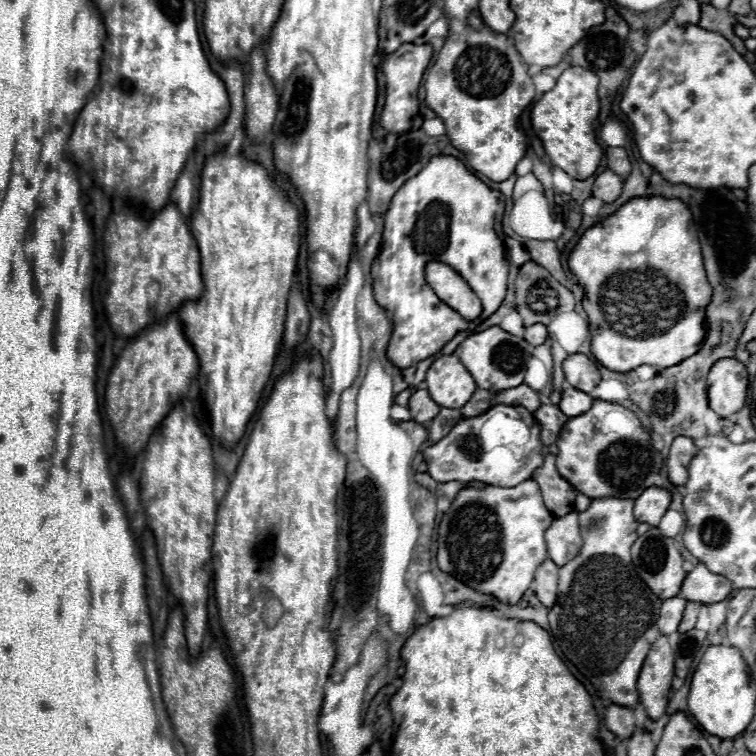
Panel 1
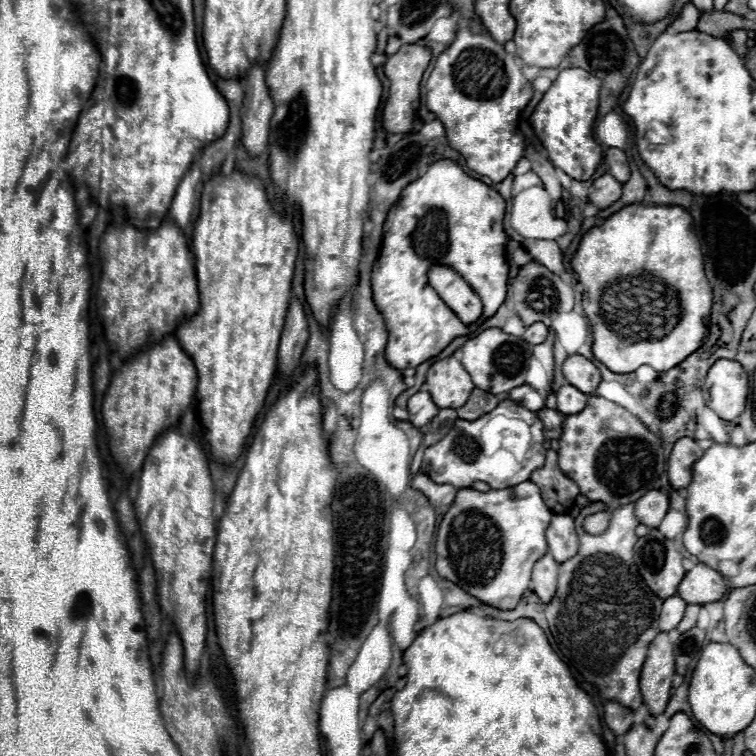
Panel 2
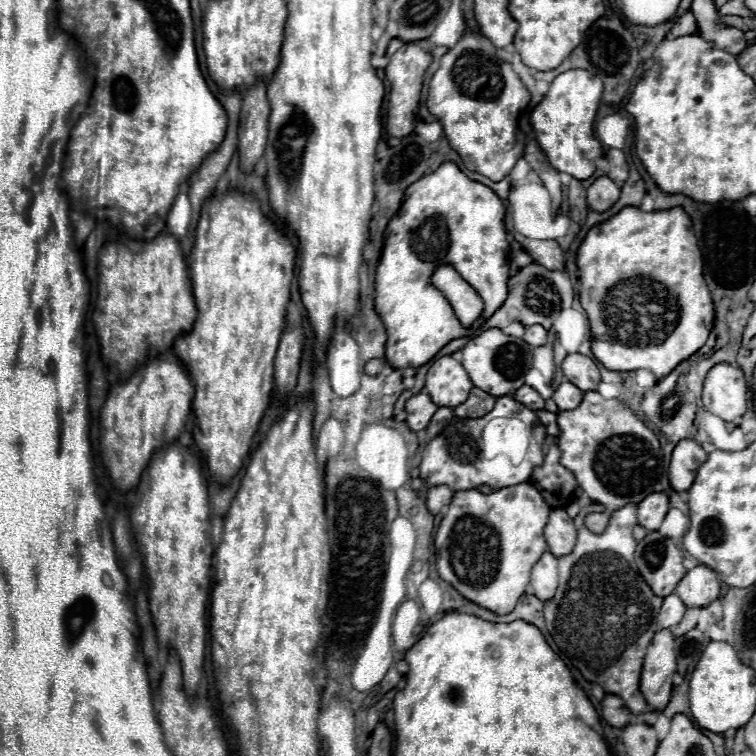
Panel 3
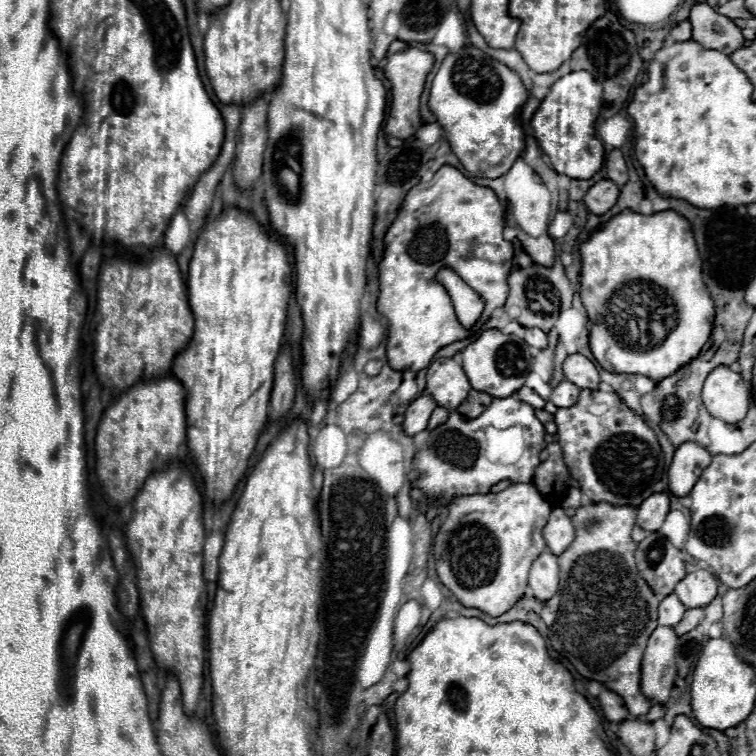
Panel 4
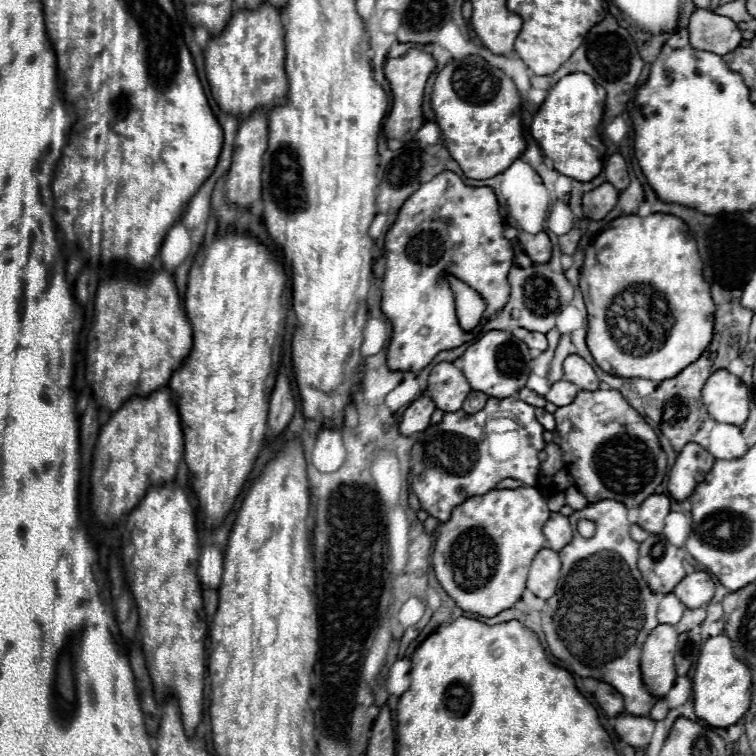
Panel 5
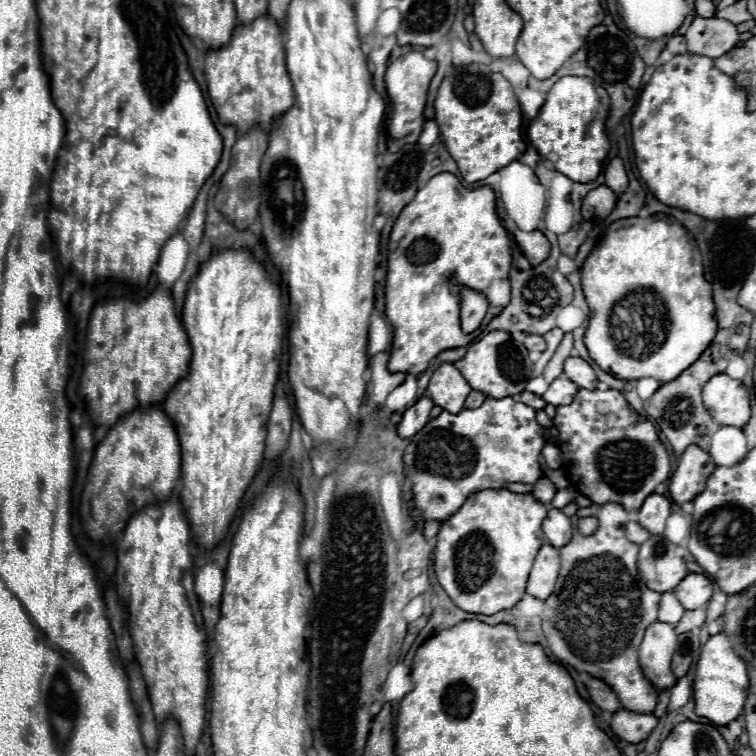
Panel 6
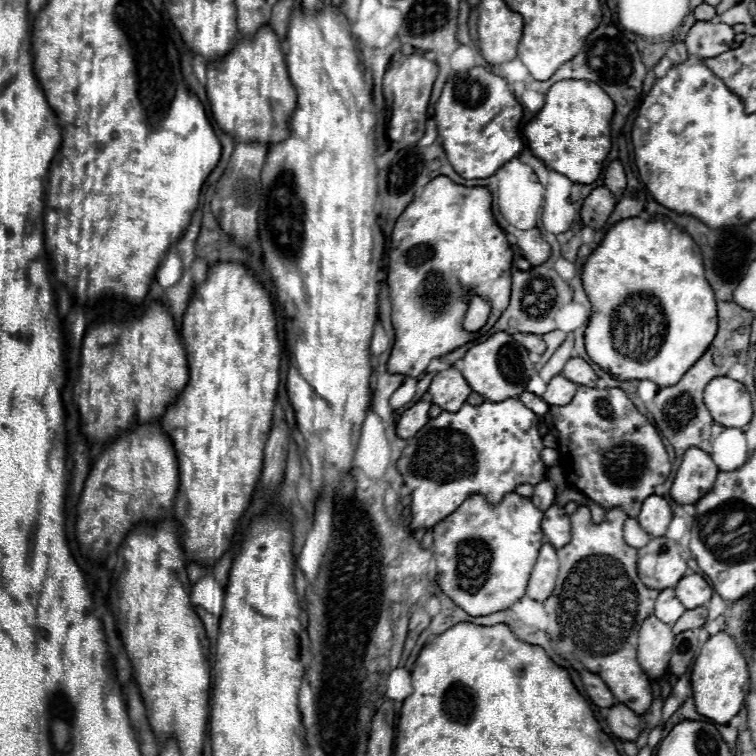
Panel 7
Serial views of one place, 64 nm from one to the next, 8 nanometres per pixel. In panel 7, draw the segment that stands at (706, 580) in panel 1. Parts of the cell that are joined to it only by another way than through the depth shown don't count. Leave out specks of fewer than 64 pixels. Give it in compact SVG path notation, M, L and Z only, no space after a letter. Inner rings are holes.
M690 574L676 584L676 596L688 610L694 610L698 606L704 606L710 600L712 588L702 576Z

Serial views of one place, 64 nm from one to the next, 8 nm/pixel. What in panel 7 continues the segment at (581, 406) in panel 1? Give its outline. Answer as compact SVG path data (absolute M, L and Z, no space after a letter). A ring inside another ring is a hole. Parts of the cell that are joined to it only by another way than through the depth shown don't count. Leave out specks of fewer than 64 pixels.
M554 376L548 382L546 392L542 394L542 400L546 400L550 406L564 406L568 404L576 394L576 384L570 380L564 380L564 376Z

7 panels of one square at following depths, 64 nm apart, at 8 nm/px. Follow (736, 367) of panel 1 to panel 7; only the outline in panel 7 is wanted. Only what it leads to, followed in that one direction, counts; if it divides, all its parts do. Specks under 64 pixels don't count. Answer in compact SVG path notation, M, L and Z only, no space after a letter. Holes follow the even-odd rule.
M718 376L704 392L704 402L716 424L724 428L742 428L752 420L752 400L744 384Z

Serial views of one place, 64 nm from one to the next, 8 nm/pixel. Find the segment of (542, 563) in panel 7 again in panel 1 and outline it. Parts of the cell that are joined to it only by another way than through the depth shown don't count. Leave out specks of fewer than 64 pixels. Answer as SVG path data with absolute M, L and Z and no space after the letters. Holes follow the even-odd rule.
M546 558L536 568L532 590L536 592L538 600L550 608L556 602L556 586L558 586L558 566L550 558Z

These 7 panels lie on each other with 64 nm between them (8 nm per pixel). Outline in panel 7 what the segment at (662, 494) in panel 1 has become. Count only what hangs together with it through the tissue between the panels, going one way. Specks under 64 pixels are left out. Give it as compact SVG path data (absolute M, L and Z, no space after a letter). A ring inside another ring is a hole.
M648 496L636 520L650 536L664 536L672 520L672 508L662 496Z

